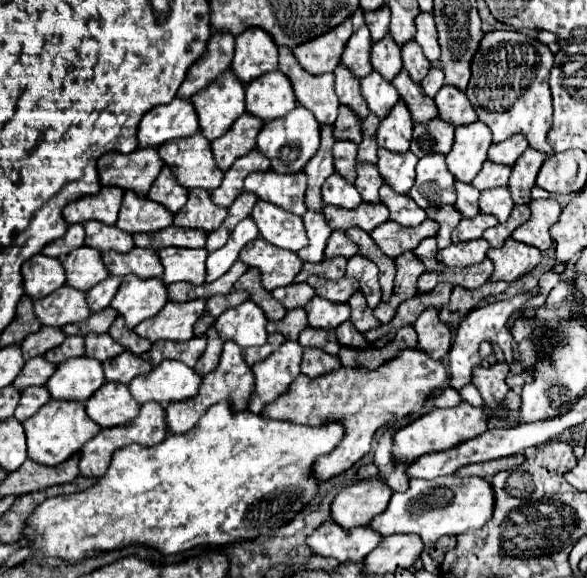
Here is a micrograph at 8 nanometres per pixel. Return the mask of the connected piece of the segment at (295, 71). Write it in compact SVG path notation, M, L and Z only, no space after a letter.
M280 47L280 65L278 71L282 71L294 89L296 101L312 111L316 121L322 125L334 125L338 117L338 97L334 95L334 75L308 75L292 55L290 47Z

